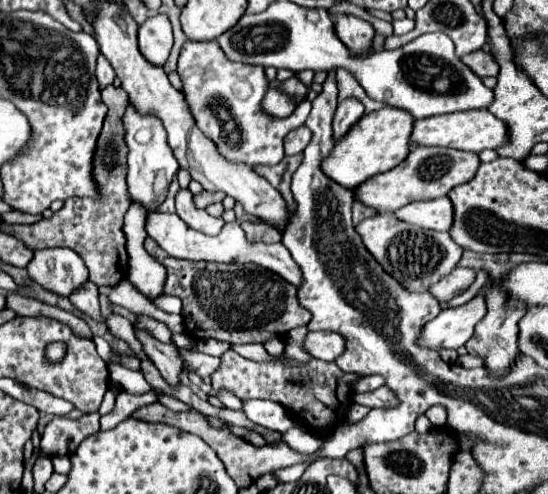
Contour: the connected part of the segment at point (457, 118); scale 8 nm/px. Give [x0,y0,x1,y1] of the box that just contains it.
[410,111,506,153]

